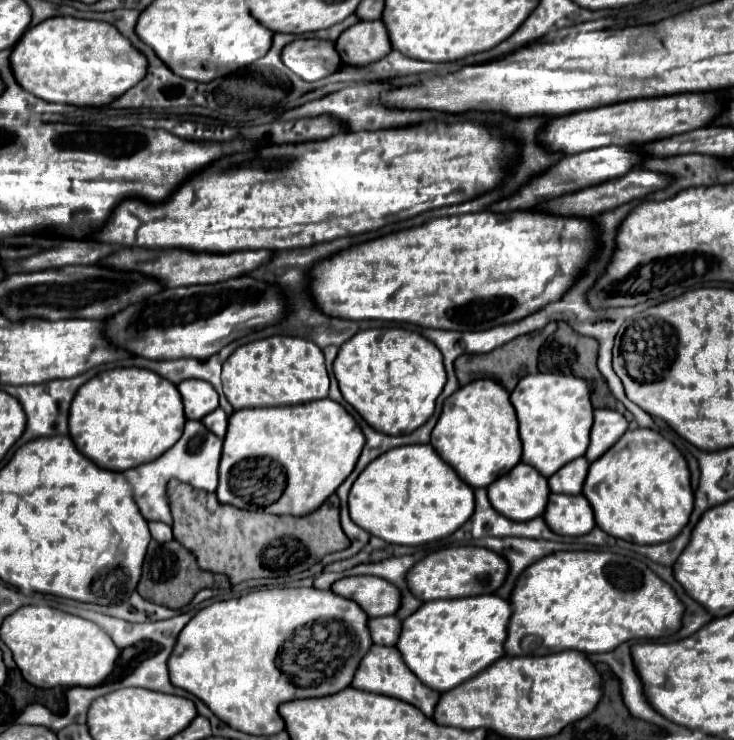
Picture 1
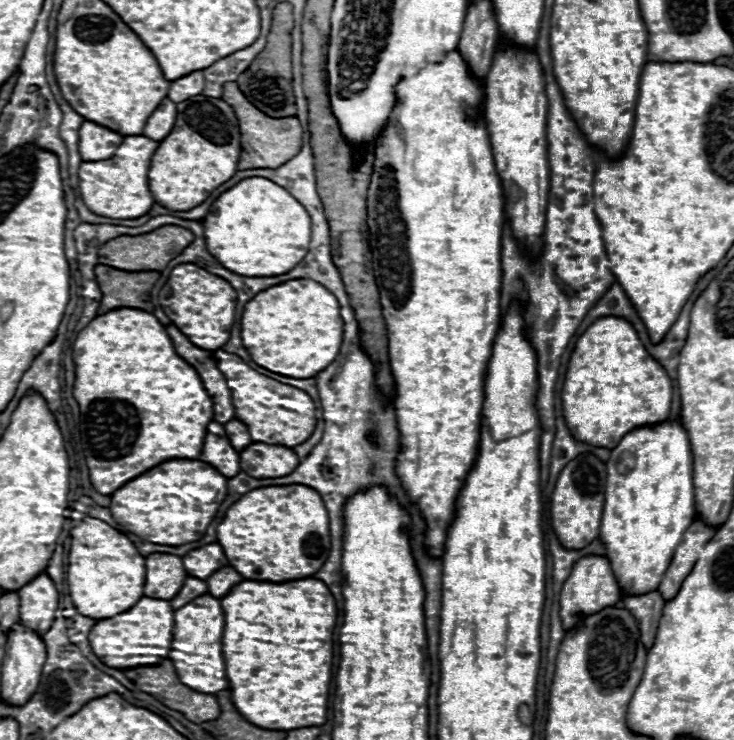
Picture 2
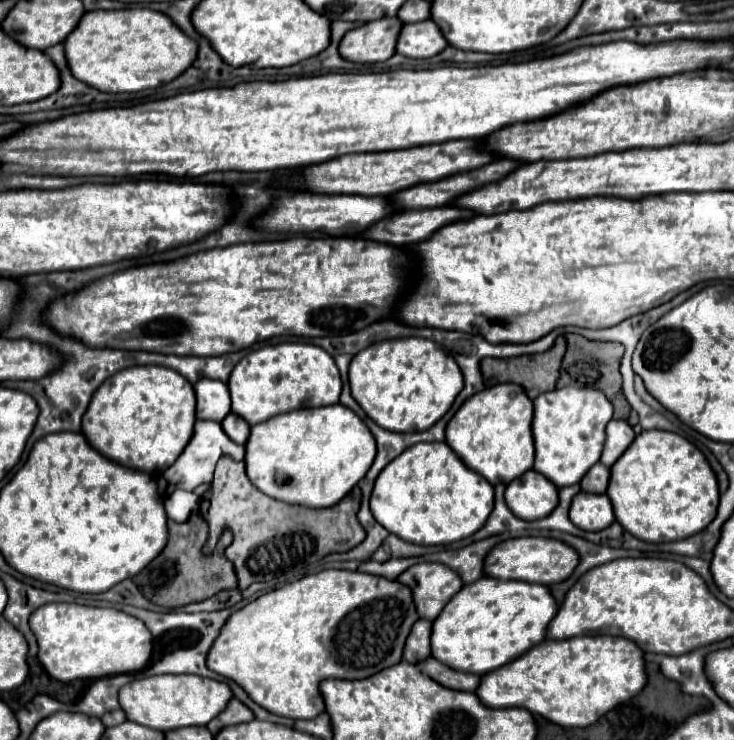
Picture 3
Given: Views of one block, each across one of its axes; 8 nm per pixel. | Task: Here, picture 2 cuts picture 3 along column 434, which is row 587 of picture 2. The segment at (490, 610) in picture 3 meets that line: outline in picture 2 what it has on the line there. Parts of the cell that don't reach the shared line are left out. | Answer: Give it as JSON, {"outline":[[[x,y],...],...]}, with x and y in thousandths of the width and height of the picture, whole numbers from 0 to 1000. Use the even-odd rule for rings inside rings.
{"outline":[[[926,568],[856,584],[826,624],[823,689],[817,703],[817,730],[847,805],[896,797],[918,741],[943,705],[943,611]]]}

